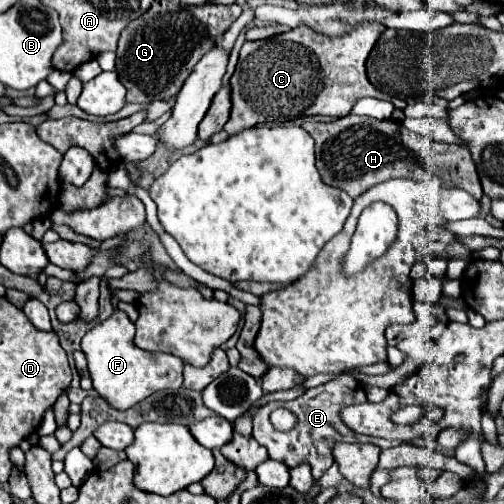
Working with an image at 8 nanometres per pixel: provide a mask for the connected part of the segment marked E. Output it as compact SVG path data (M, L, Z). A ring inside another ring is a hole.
M343 375L343 377L337 377L325 385L319 385L315 389L307 389L305 395L297 397L295 401L273 401L273 403L267 403L263 407L257 409L257 413L253 415L253 437L259 441L259 444L265 446L268 450L268 456L270 459L281 461L285 463L289 468L295 467L300 463L309 463L312 467L312 475L315 481L333 465L333 443L337 441L345 441L345 443L373 443L381 449L389 449L389 447L395 447L399 445L397 441L387 441L387 439L379 439L379 437L367 437L367 435L357 435L353 433L351 429L347 429L341 419L339 419L339 411L347 405L353 405L353 403L365 403L367 397L365 397L365 391L363 391L363 385L353 379L351 375ZM277 407L285 407L289 409L295 417L297 417L297 423L291 431L277 431L271 421L269 421L269 415L273 409Z

